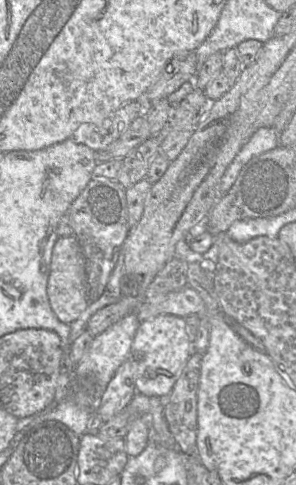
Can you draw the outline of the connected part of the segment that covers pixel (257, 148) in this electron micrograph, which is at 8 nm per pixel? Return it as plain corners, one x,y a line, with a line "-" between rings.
262,127
254,132
222,176
219,186
221,195
229,191
243,166
253,157
280,146
278,134
272,127

